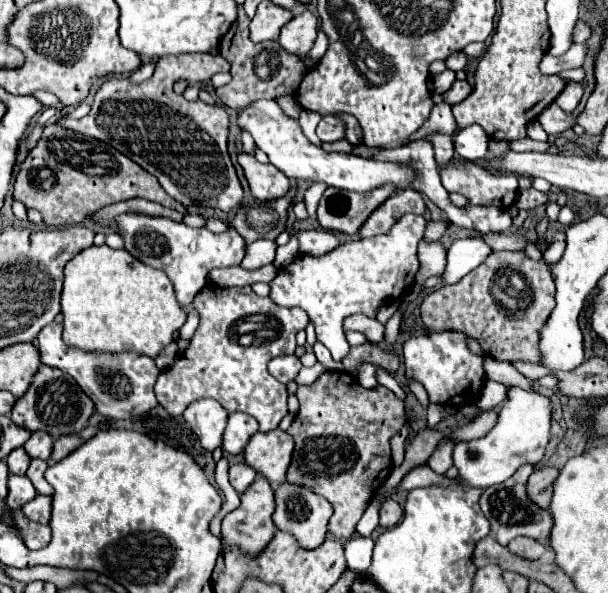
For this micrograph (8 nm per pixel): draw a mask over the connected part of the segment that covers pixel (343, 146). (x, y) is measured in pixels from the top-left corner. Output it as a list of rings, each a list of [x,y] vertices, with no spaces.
[[[346,139],[331,143],[324,142],[321,147],[327,152],[344,152],[351,153],[355,146],[349,143]]]

